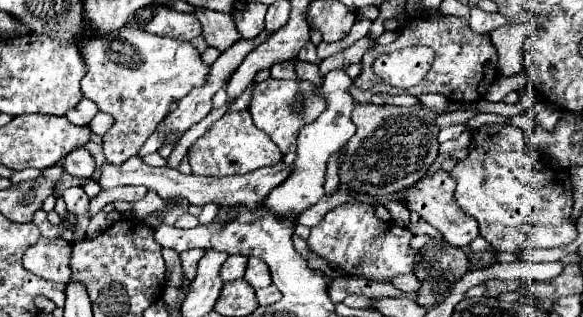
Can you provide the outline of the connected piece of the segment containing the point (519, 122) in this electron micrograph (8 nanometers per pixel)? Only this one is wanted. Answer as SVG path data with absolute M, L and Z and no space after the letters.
M519 114L514 117L508 118L506 124L514 125L516 127L522 128L525 133L526 142L530 142L534 136L534 126L531 120L523 114Z

